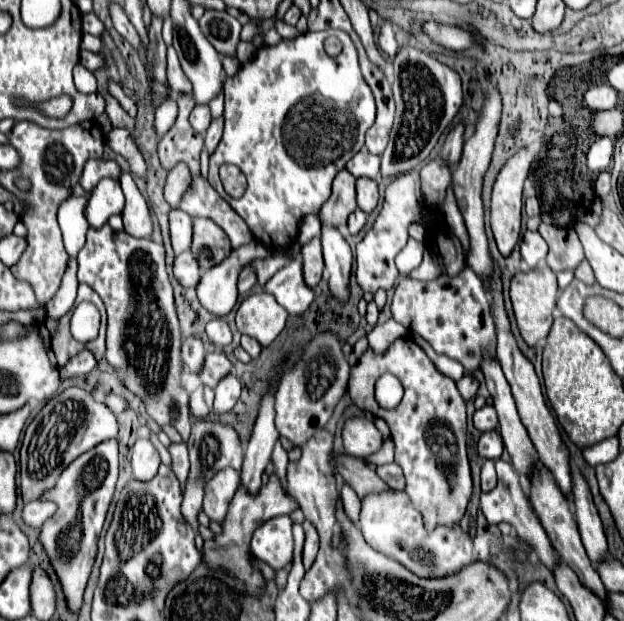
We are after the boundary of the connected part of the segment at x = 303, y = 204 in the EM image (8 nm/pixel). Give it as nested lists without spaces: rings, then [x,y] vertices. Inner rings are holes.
[[[343,30],[305,32],[295,40],[281,40],[277,46],[261,46],[253,60],[245,62],[233,78],[225,80],[223,88],[225,132],[219,146],[211,154],[207,176],[209,184],[219,192],[221,198],[231,202],[231,206],[245,220],[257,242],[267,248],[283,248],[297,236],[299,222],[307,214],[319,214],[321,206],[331,196],[331,184],[337,172],[345,168],[345,164],[363,148],[365,130],[375,118],[371,114],[373,94],[361,74],[357,48],[349,34]],[[327,36],[341,36],[343,50],[336,57],[329,56],[323,48]],[[221,164],[235,164],[247,176],[247,190],[239,200],[229,198],[223,190],[219,178]]]

